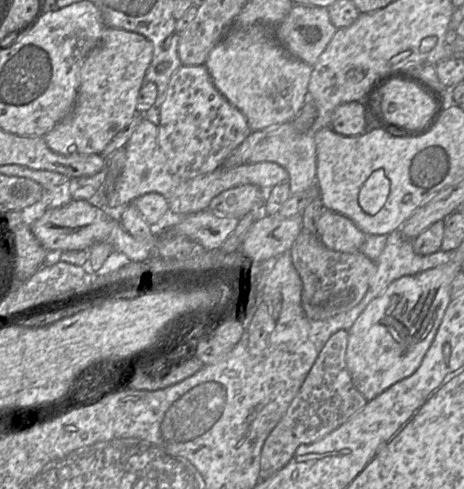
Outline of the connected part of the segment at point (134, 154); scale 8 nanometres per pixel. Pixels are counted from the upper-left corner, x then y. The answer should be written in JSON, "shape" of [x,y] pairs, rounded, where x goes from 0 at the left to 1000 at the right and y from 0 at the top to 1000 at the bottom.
{"shape":[[[306,235],[306,243],[272,290],[272,329],[250,364],[241,387],[220,397],[220,382],[194,411],[218,425],[218,417],[237,423],[282,417],[293,405],[319,397],[351,399],[375,436],[405,440],[448,427],[459,405],[476,393],[528,376],[558,380],[567,389],[582,389],[601,374],[623,374],[623,356],[616,346],[591,331],[560,331],[522,335],[504,342],[476,339],[459,352],[427,358],[414,364],[392,364],[379,358],[341,292],[341,256]]]}

